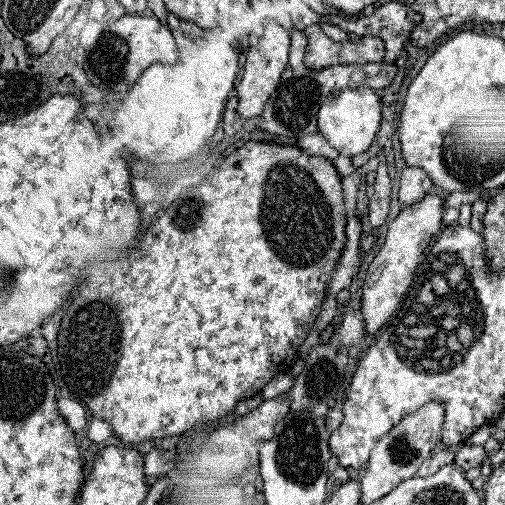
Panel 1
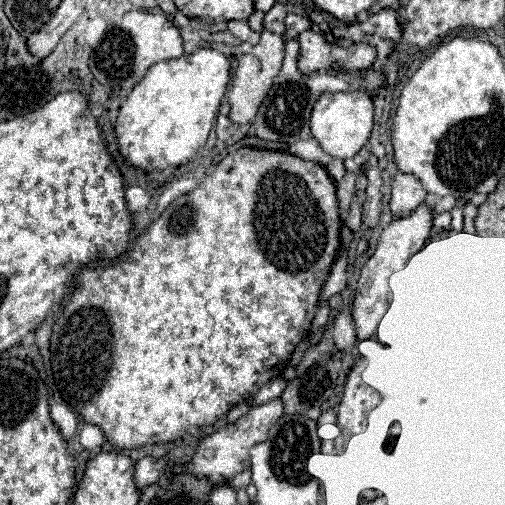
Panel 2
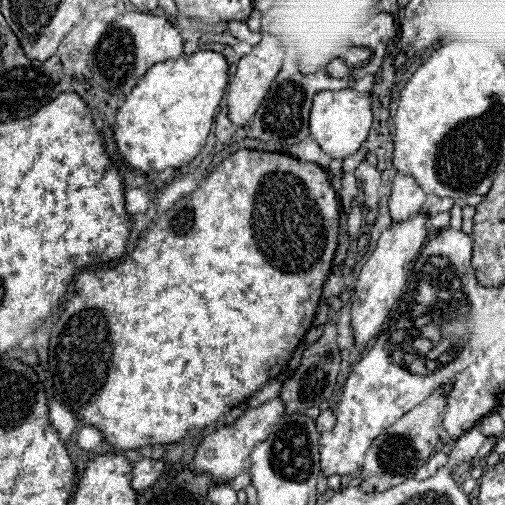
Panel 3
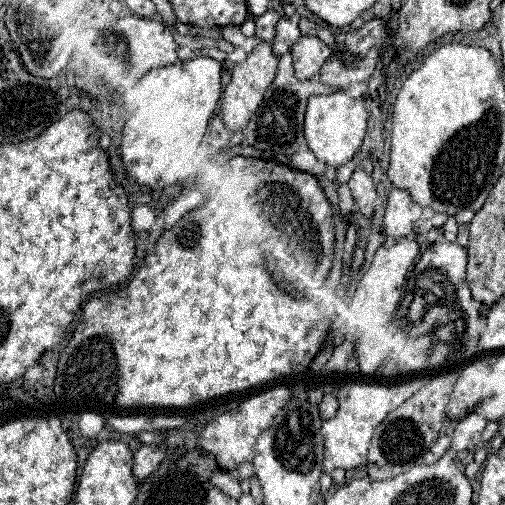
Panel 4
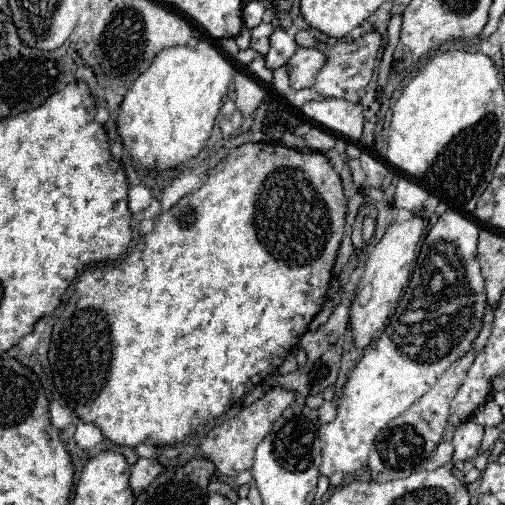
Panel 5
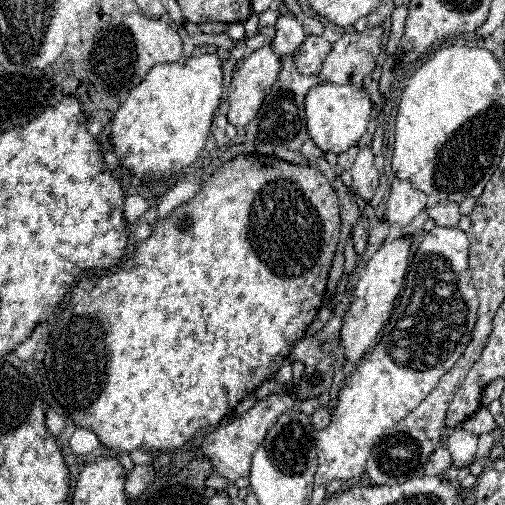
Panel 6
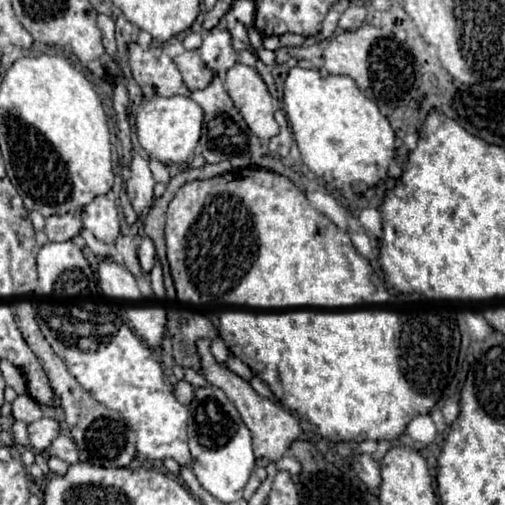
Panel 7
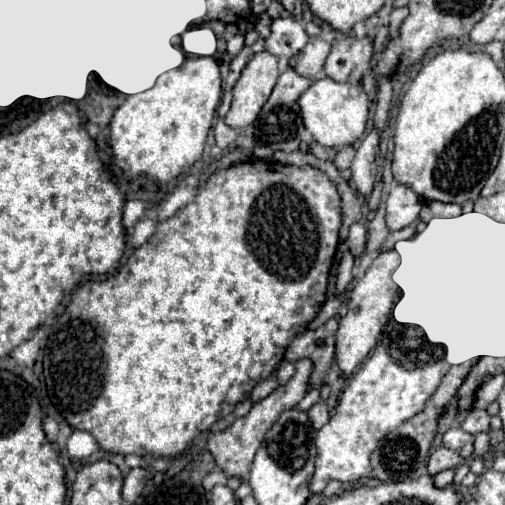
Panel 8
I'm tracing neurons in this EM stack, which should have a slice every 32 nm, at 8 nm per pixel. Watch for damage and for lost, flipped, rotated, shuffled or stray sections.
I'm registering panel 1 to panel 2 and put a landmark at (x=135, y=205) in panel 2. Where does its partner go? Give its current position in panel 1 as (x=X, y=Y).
(x=142, y=200)

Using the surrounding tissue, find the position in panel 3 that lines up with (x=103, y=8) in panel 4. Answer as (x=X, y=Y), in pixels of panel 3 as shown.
(x=108, y=4)

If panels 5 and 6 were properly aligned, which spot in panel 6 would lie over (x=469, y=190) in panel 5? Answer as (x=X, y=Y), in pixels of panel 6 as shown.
(x=478, y=174)

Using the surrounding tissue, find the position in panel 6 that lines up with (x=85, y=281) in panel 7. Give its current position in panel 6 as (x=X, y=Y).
(x=420, y=263)

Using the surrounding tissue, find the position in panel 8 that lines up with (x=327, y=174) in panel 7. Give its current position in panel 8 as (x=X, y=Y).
(x=177, y=166)

